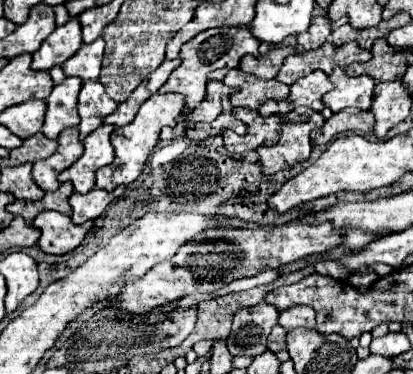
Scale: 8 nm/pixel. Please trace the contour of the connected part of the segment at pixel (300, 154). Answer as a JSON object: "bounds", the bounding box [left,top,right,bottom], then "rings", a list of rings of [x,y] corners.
{"bounds":[256,107,322,175],"rings":[[[300,107],[288,115],[288,121],[282,125],[280,141],[272,147],[258,147],[256,153],[260,155],[260,167],[262,173],[272,175],[284,167],[290,167],[294,163],[306,161],[310,157],[310,131],[314,127],[322,125],[322,115],[318,115],[312,109]]]}

